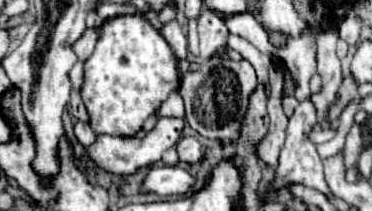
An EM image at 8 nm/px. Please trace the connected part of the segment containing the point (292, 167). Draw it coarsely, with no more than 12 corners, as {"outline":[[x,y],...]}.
{"outline":[[310,100],[296,106],[274,170],[272,190],[302,184],[330,194],[308,134]]}

